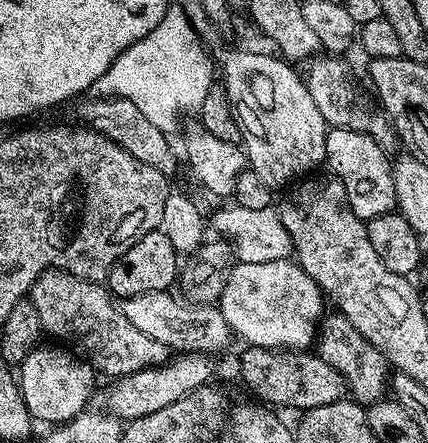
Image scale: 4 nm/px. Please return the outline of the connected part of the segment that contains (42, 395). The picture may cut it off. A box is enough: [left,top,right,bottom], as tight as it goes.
[17,346,97,424]

